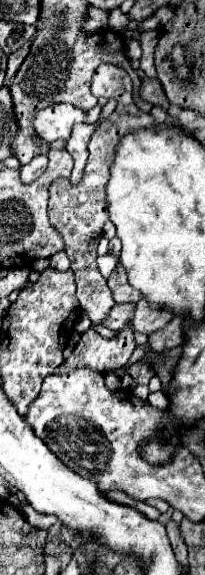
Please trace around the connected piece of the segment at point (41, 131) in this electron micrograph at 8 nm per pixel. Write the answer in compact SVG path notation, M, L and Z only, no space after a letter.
M57 103L46 107L46 109L40 109L34 115L32 125L44 141L52 143L54 139L68 139L72 125L82 123L86 115L86 111L82 111L73 105Z

